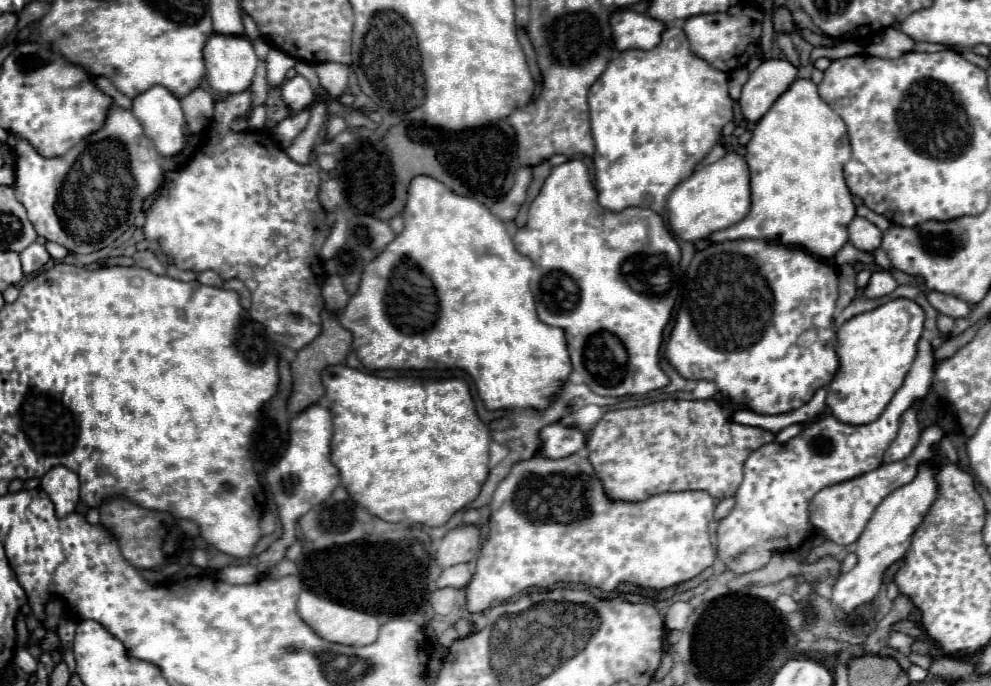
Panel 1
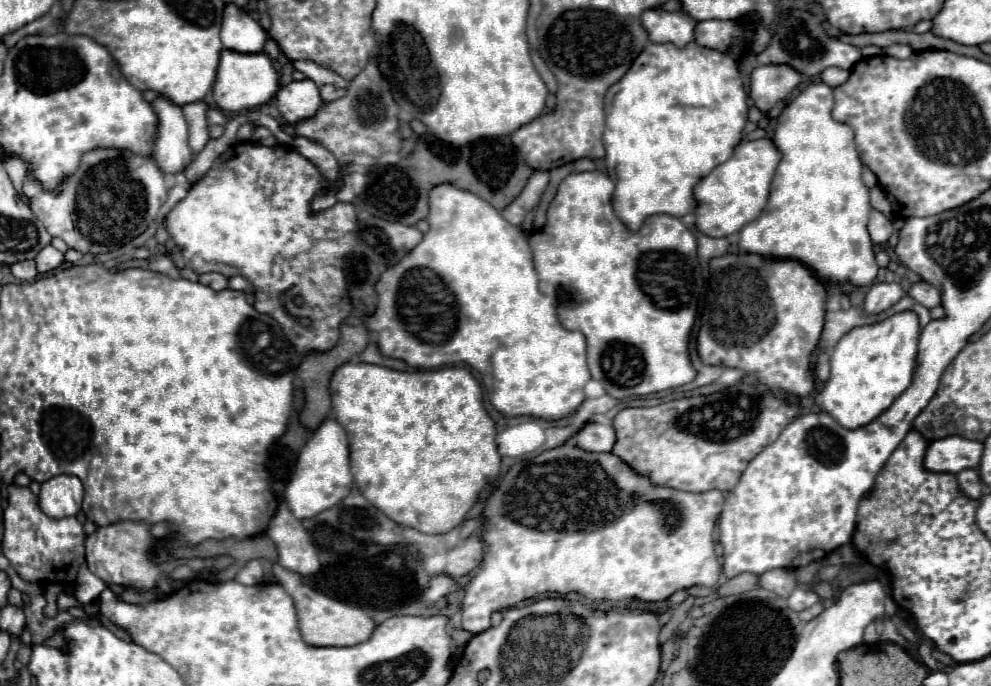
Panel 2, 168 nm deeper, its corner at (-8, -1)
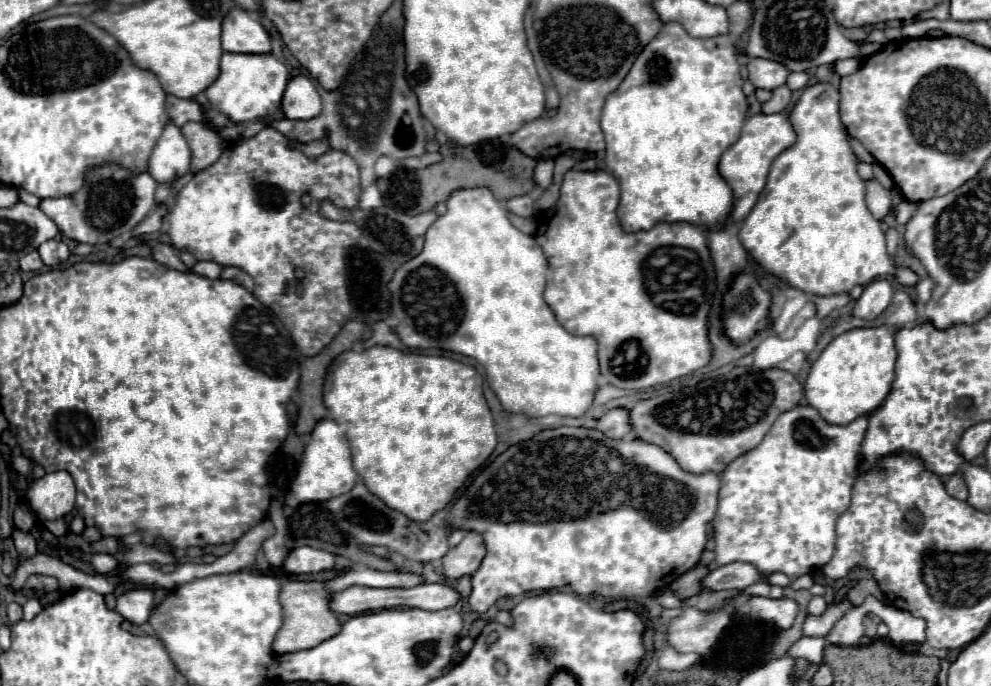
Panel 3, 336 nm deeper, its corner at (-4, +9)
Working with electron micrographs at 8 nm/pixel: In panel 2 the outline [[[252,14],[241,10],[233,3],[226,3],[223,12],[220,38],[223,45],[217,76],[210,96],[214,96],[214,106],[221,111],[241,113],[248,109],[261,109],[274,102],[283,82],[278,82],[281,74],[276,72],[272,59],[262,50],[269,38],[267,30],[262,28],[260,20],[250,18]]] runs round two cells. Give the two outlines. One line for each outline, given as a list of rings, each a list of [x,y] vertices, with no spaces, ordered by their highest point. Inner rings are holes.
[[[226,3],[220,31],[223,49],[242,54],[263,52],[269,33],[251,15],[233,3]]]
[[[225,50],[221,53],[218,64],[217,76],[210,96],[214,96],[214,106],[221,111],[241,113],[248,109],[261,109],[265,105],[274,102],[274,97],[280,91],[283,82],[278,82],[281,74],[276,72],[272,65],[272,59],[264,52],[256,54],[242,54],[233,50]]]

